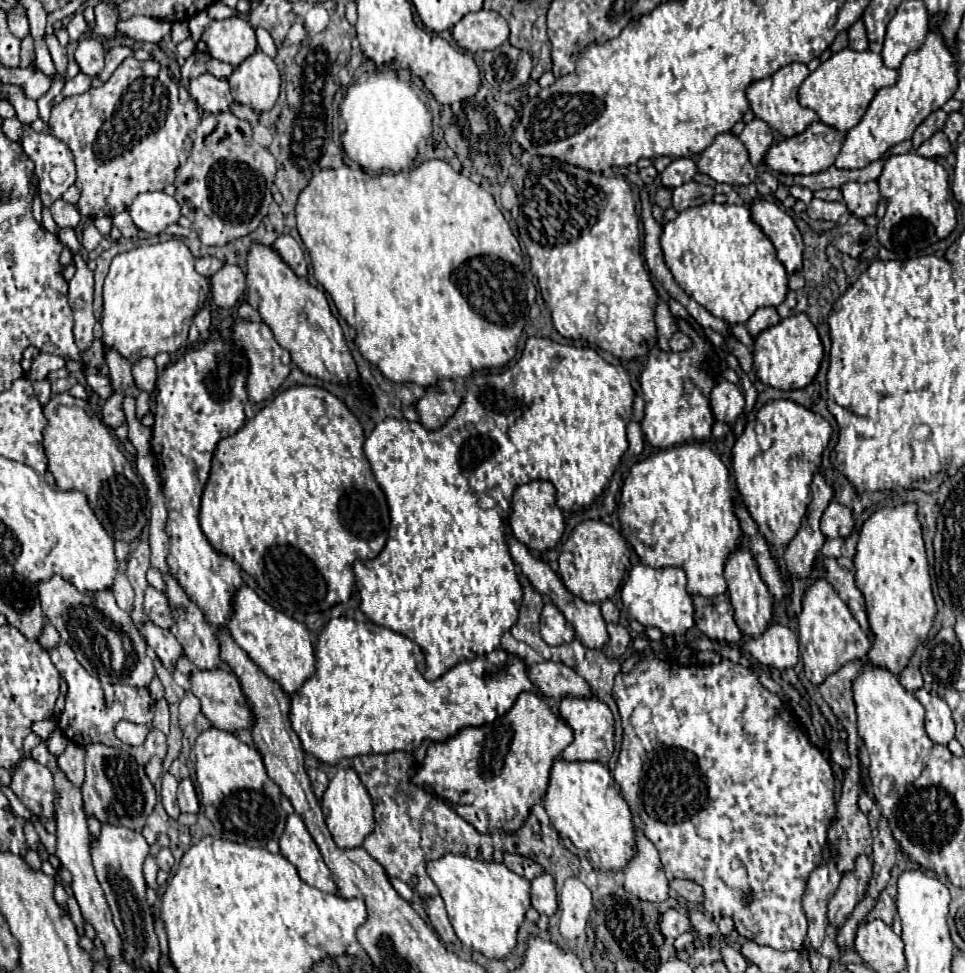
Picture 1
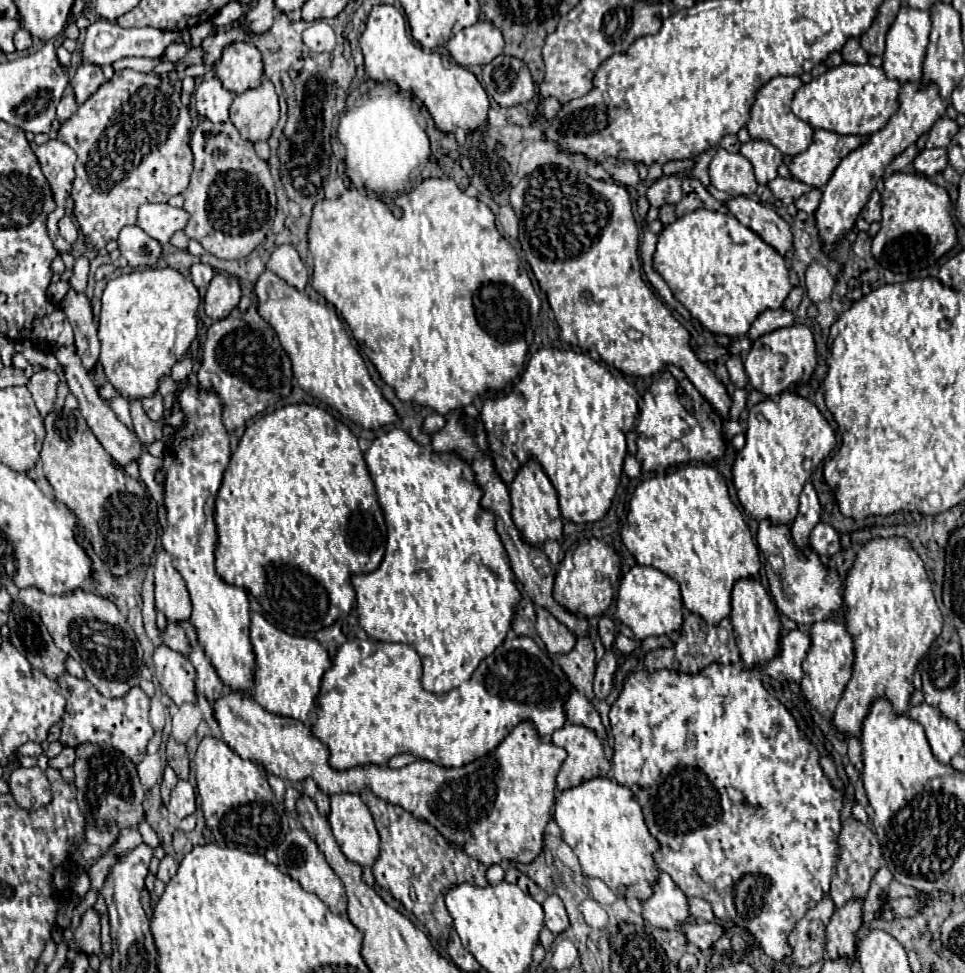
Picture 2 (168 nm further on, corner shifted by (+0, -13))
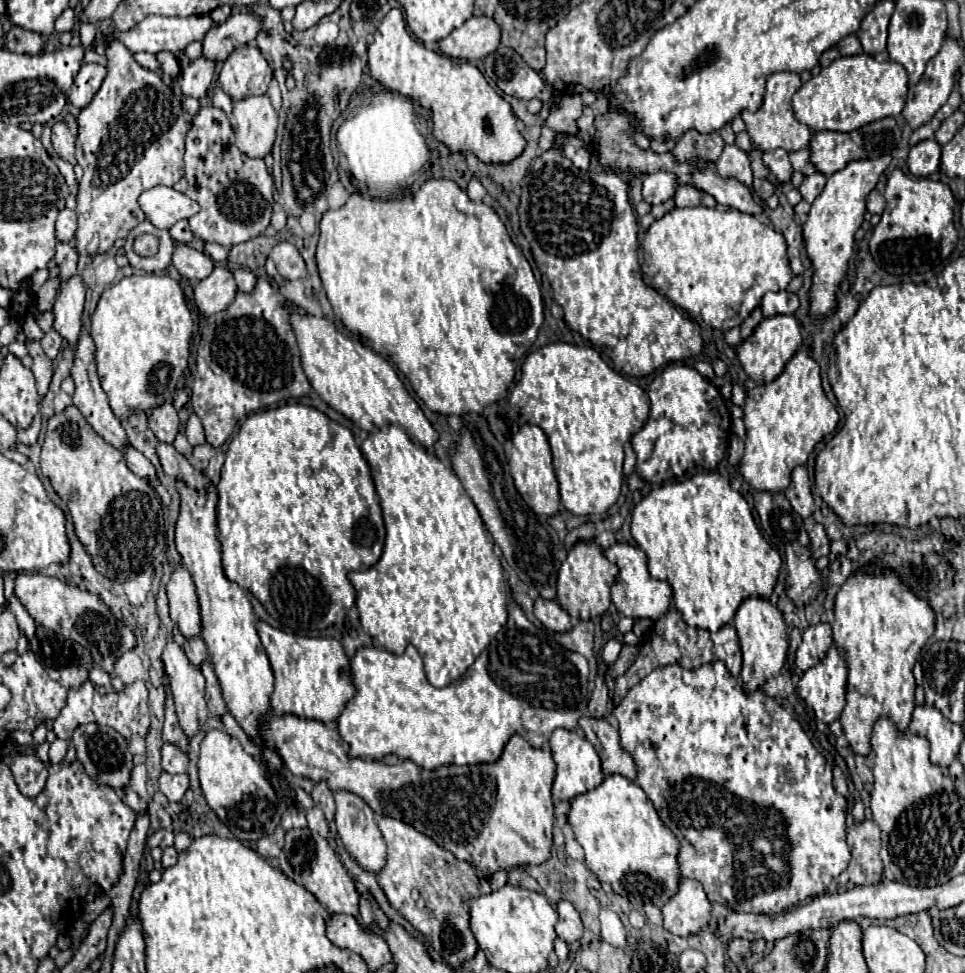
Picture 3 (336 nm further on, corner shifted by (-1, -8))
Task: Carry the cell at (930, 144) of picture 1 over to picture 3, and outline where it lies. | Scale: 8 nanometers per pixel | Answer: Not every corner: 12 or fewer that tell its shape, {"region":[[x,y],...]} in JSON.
{"region":[[936,139],[910,147],[908,169],[928,177],[940,167],[942,147]]}

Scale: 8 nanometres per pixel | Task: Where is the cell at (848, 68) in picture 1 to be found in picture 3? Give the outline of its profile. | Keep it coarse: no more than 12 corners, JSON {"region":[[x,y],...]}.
{"region":[[840,57],[794,95],[810,131],[854,131],[904,109],[900,63]]}

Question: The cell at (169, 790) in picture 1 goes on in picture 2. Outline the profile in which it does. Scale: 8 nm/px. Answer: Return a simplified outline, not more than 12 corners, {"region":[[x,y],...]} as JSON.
{"region":[[167,766],[161,782],[163,804],[169,804],[171,790],[177,784],[175,772]]}

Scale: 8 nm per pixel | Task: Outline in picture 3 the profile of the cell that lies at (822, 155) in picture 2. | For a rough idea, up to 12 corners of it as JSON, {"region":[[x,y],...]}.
{"region":[[896,117],[850,133],[818,131],[812,161],[826,177],[878,159],[902,139]]}

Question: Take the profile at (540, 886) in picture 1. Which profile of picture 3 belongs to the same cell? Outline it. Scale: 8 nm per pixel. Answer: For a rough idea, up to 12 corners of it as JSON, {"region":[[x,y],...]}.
{"region":[[568,901],[558,903],[556,933],[574,943],[584,935],[580,913]]}

